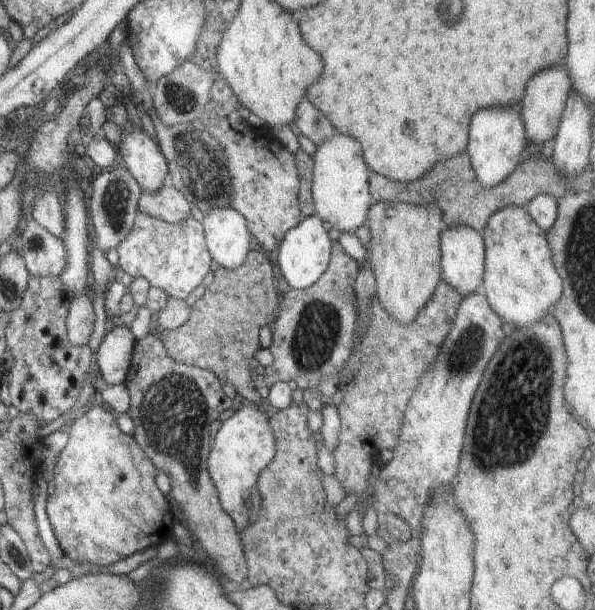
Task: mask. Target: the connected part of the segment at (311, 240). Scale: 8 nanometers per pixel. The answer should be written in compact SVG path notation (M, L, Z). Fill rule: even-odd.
M315 215L304 217L295 228L285 234L275 252L281 276L292 289L301 290L315 284L329 266L332 240L329 238L329 231L324 228L324 223Z

